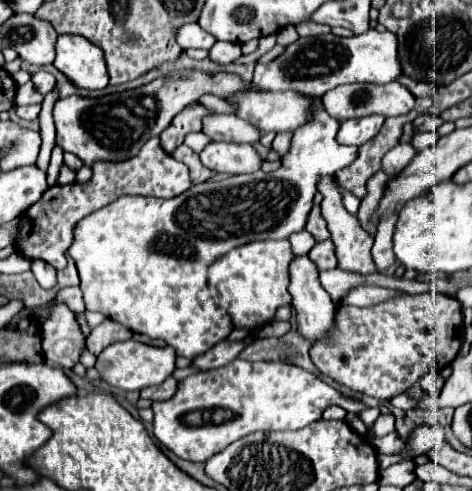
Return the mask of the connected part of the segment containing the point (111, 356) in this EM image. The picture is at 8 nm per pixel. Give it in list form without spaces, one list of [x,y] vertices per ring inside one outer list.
[[[126,340],[108,346],[96,362],[96,370],[100,372],[102,380],[108,382],[110,386],[122,388],[122,390],[142,390],[146,386],[156,386],[162,384],[172,372],[176,370],[176,350],[170,346],[156,348],[148,344],[140,344],[136,340]]]

